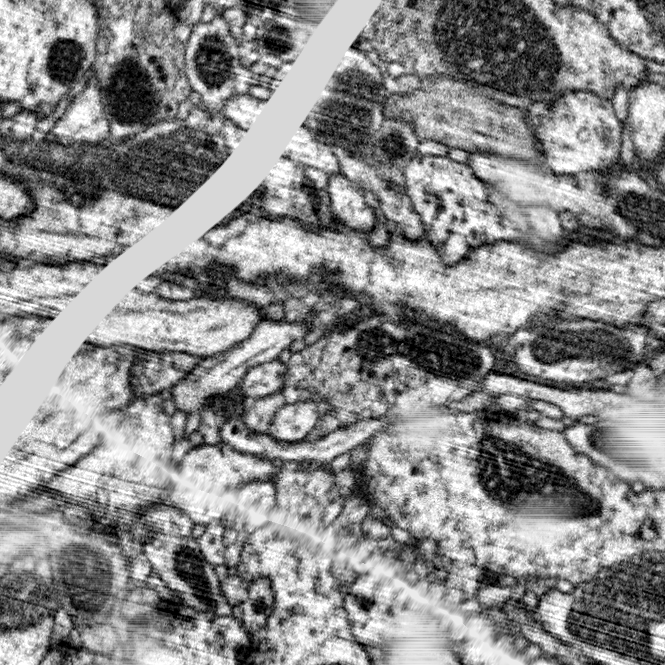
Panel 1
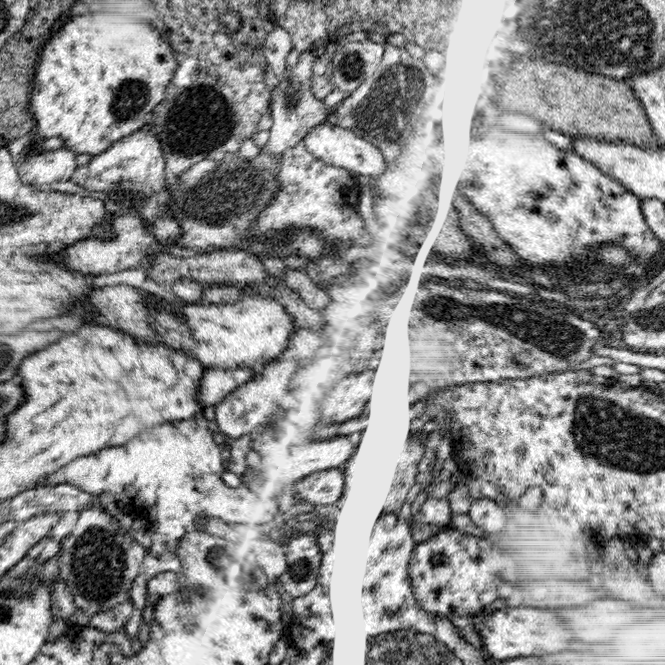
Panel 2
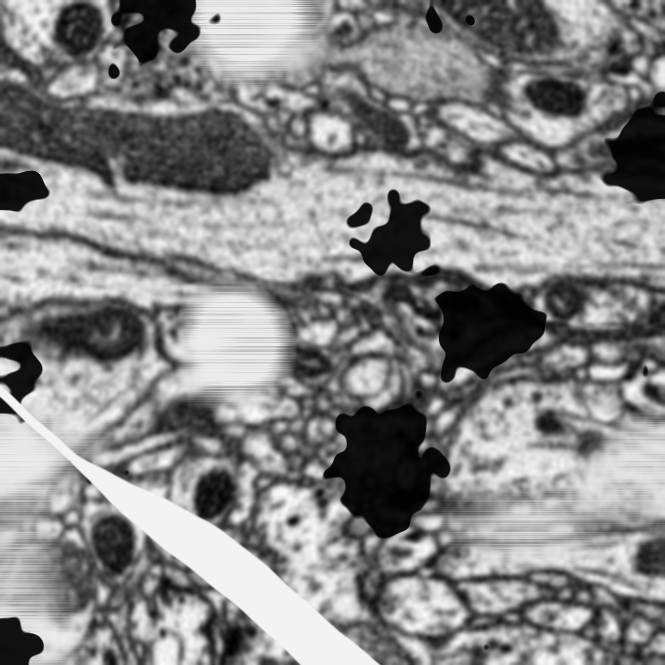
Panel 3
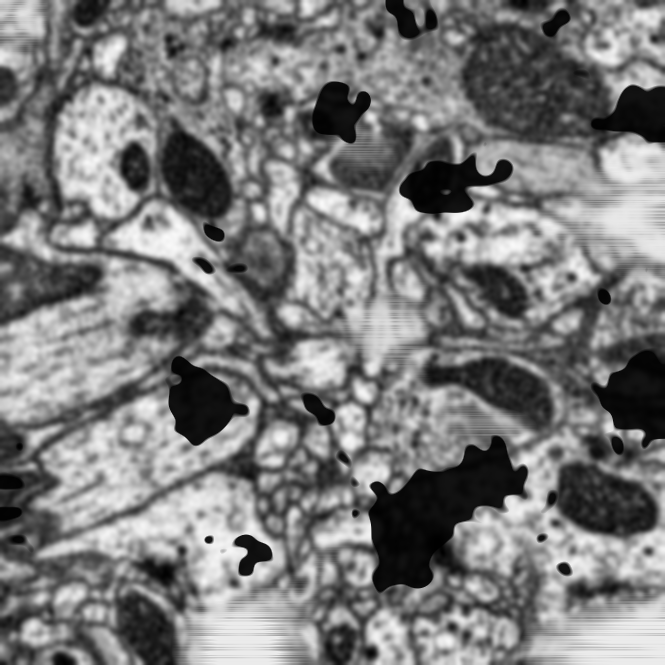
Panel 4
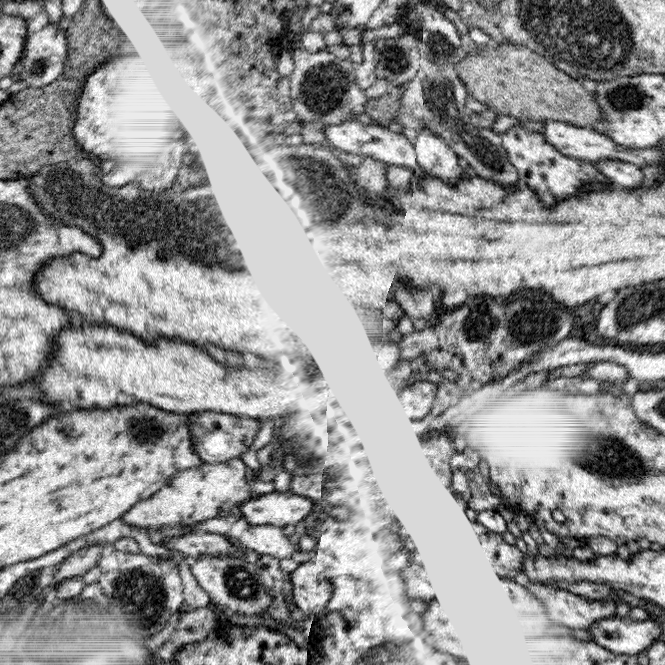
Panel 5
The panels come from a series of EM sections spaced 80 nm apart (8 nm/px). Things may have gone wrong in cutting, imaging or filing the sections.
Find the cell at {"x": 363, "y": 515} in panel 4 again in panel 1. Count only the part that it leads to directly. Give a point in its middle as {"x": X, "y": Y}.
{"x": 219, "y": 466}

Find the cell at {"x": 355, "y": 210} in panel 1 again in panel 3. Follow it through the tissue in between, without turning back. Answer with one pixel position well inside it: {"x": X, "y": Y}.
{"x": 333, "y": 133}

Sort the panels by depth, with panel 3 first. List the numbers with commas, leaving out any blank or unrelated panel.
3, 5, 1, 2, 4

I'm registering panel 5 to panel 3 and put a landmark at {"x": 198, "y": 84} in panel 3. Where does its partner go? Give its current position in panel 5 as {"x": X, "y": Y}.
{"x": 274, "y": 133}

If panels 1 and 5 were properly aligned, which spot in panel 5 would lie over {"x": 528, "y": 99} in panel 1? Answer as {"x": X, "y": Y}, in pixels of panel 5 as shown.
{"x": 611, "y": 83}

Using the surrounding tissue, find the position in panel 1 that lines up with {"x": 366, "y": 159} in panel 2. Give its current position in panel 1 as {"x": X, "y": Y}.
{"x": 331, "y": 164}

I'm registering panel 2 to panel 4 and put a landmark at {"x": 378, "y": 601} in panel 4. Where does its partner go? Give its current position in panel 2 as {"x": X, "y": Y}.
{"x": 382, "y": 522}

